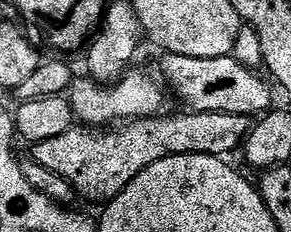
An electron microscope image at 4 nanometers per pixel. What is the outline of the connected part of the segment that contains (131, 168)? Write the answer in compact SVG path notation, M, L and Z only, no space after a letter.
M193 110L183 113L183 116L159 114L145 120L106 126L101 130L94 126L72 126L64 134L56 134L56 138L33 145L32 159L44 170L60 174L60 178L72 186L75 197L82 199L83 196L97 206L105 206L127 188L136 174L152 166L152 162L180 154L229 157L229 152L243 147L252 127L251 117L248 116Z

